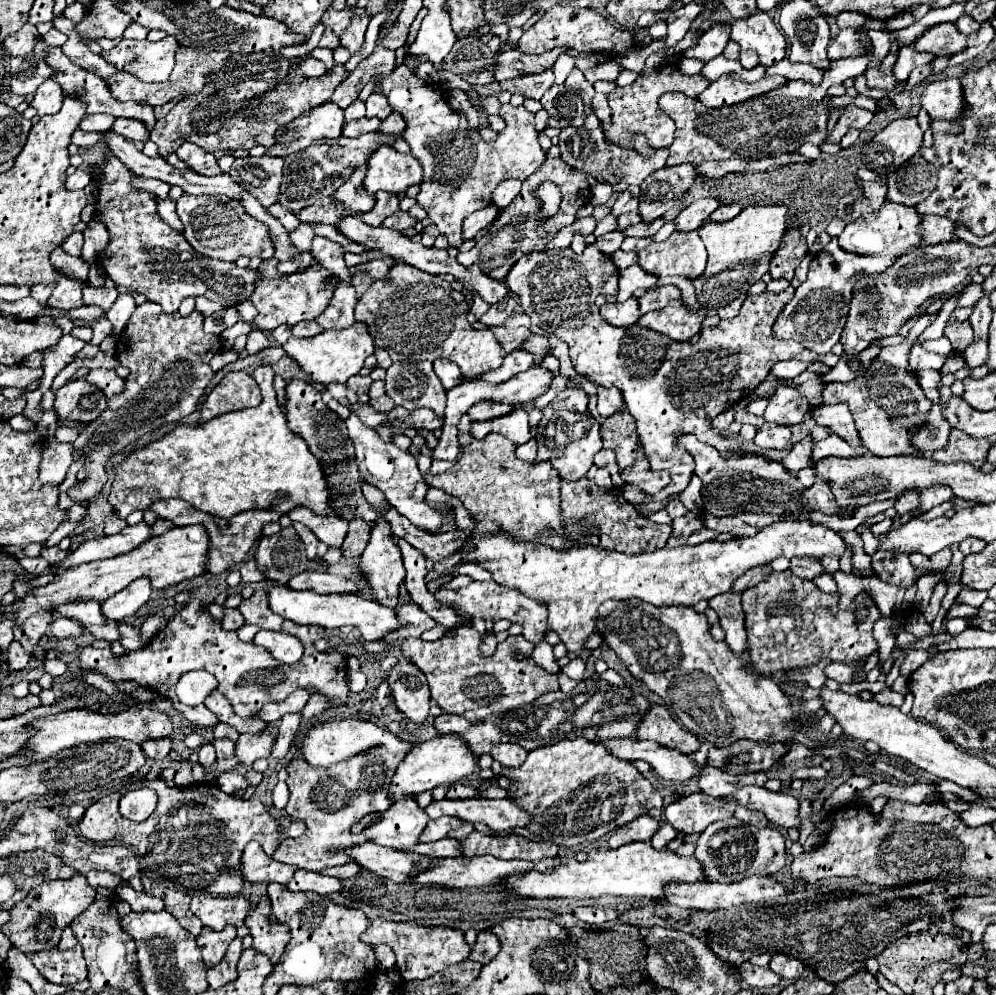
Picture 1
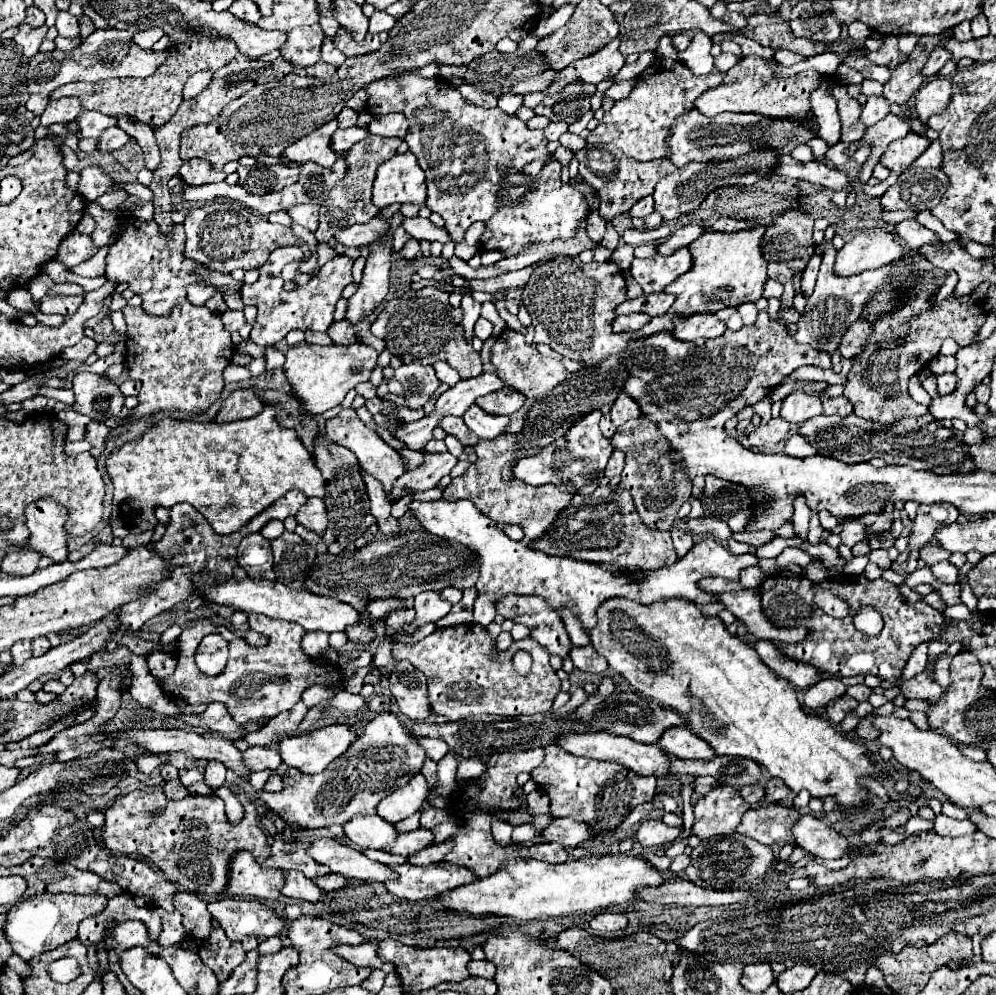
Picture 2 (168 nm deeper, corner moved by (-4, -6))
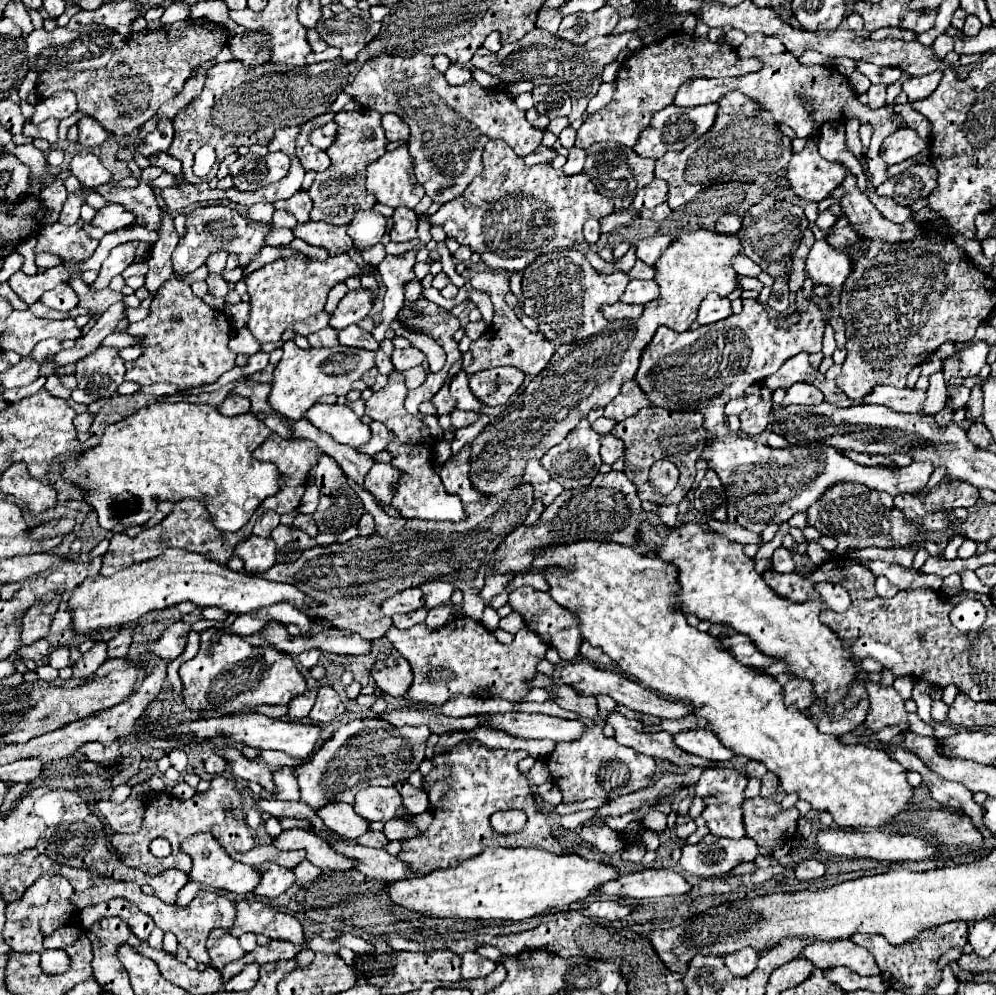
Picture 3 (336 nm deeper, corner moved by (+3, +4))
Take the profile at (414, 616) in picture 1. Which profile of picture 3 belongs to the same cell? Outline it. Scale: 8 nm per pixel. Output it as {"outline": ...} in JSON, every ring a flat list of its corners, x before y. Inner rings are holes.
{"outline":[[431,581,431,583,423,583,421,591,423,591,423,597,425,597,427,609,433,609,433,607,439,607,441,603,451,599,455,585,445,583,445,581]]}

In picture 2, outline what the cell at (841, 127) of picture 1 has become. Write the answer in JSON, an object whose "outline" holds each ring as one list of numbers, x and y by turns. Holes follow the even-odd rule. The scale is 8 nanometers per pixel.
{"outline":[[868,97,862,113,860,113,860,121,870,127,874,123,878,123,880,119,884,119,886,115,890,113,890,107,888,107,888,101,884,97]]}

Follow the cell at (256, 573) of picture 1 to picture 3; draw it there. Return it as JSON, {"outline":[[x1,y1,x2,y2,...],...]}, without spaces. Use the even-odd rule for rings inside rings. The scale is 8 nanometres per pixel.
{"outline":[[251,535,247,541,237,545,237,557,245,561,245,569,249,573,267,571,275,565,275,541]]}

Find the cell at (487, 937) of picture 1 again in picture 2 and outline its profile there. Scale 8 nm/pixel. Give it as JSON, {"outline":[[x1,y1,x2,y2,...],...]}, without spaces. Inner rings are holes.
{"outline":[[484,959,484,961,470,961,470,963,468,963,468,971,470,971,470,975,476,975,476,977,494,979,496,967,494,967,494,963,492,963,492,961]]}

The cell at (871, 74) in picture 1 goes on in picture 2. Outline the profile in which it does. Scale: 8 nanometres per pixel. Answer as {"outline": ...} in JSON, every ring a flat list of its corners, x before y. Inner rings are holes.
{"outline":[[924,35,914,47,914,51,908,55,908,59,892,69,892,77,884,83,884,97,888,101,904,105,912,99,914,91,920,89,924,81,920,69,926,63,936,43,938,43,938,35]]}

